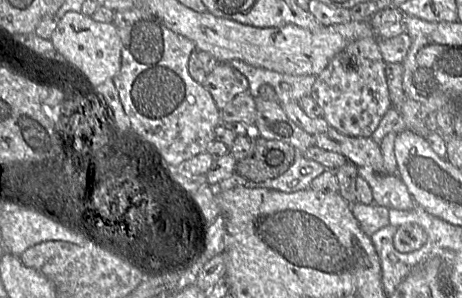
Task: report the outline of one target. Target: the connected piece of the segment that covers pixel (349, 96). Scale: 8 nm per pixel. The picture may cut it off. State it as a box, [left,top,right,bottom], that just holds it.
[310,36,392,137]

